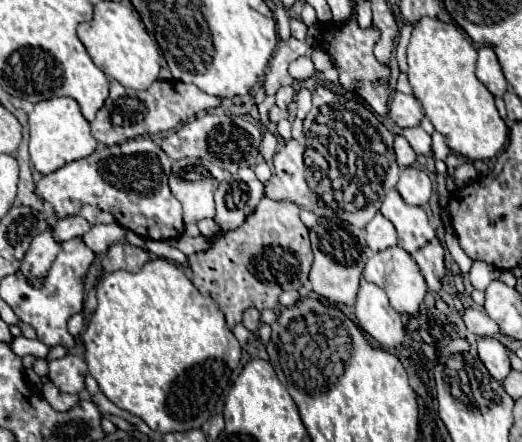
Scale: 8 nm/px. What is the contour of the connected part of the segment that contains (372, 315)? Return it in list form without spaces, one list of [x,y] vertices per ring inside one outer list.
[[[360,280],[358,298],[354,304],[358,324],[372,336],[382,348],[400,346],[404,338],[404,326],[400,314],[390,306],[386,292],[372,282]]]

